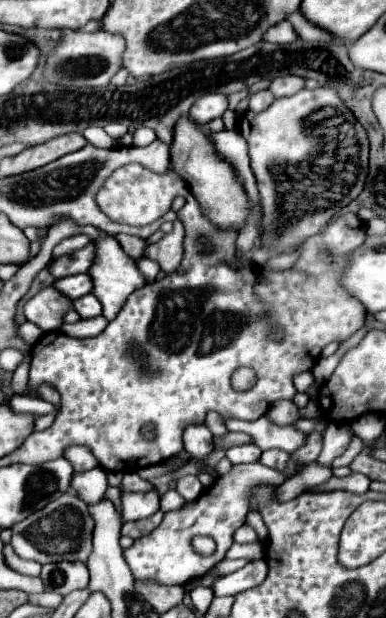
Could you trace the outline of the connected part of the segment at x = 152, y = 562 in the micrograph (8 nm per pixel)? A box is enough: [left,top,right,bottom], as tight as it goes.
[124,431,322,585]

